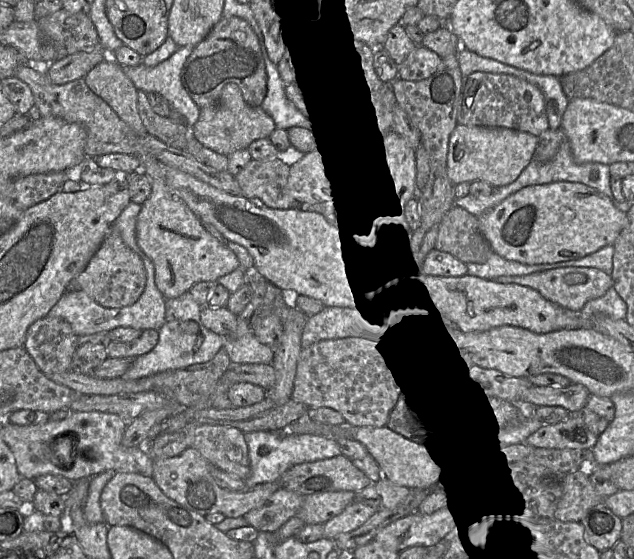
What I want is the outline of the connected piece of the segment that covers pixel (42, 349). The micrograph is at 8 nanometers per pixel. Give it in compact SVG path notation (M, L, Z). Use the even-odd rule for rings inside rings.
M49 316L29 327L23 346L45 376L71 370L78 347L78 337L70 324Z

